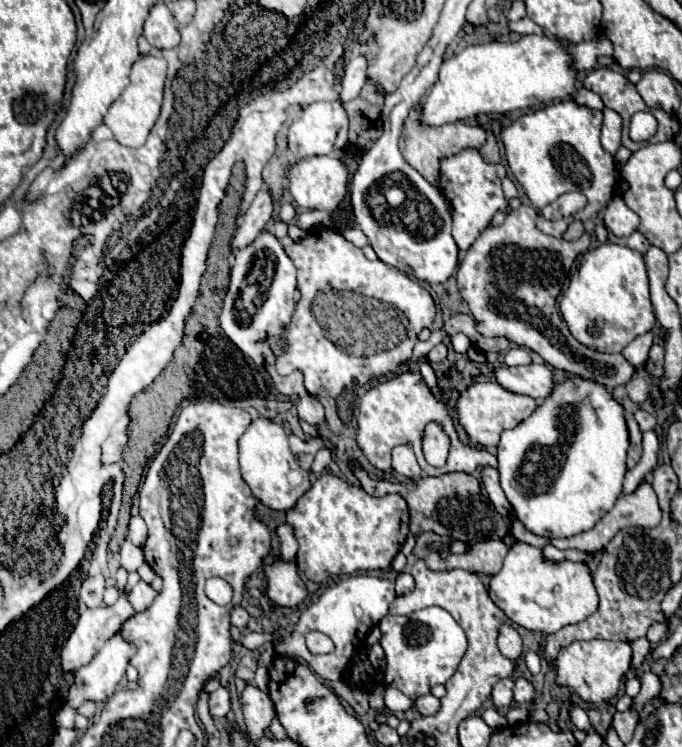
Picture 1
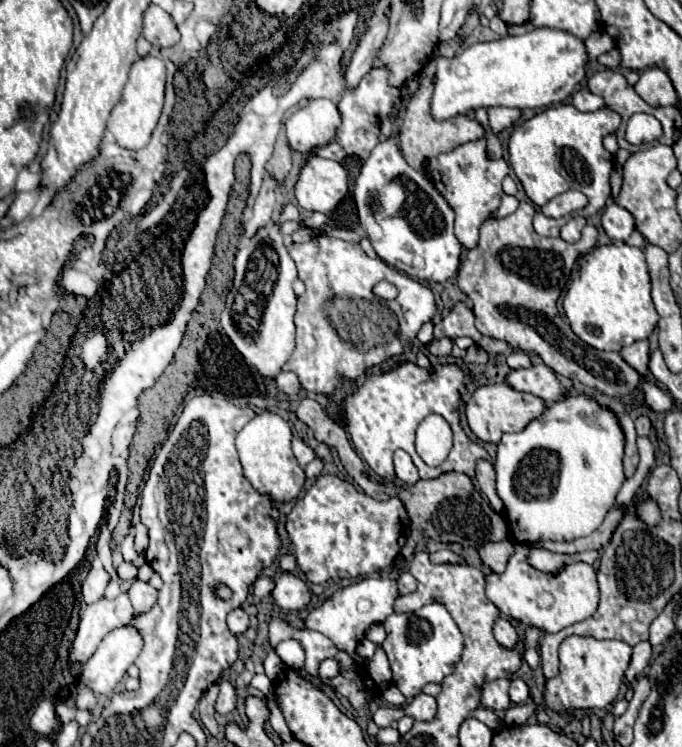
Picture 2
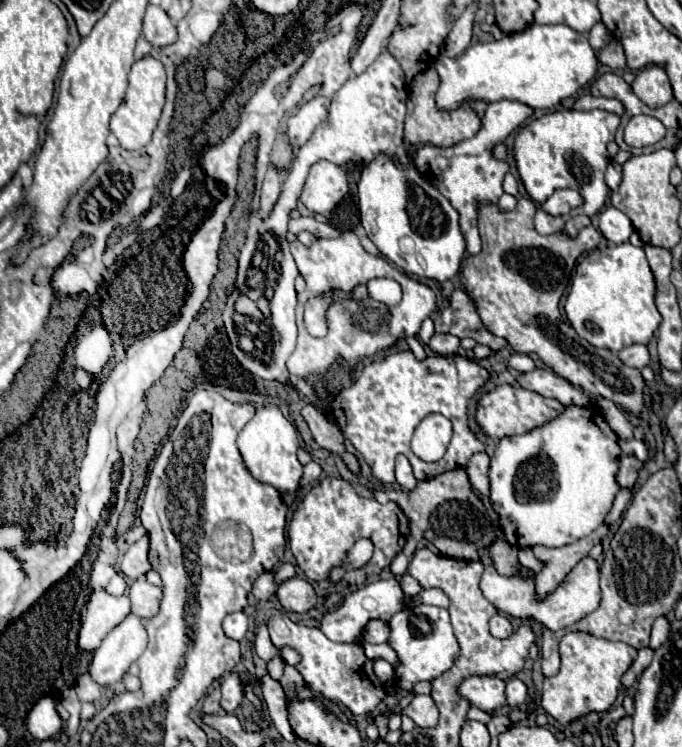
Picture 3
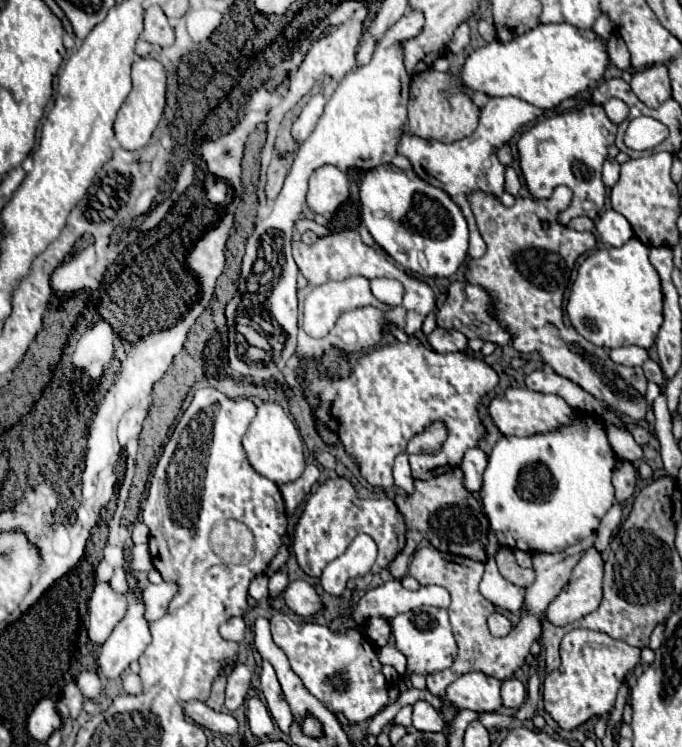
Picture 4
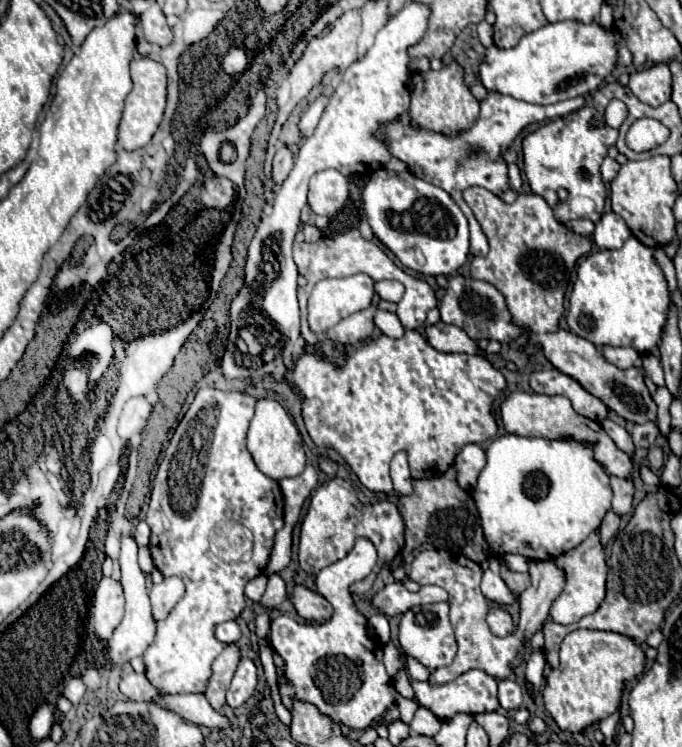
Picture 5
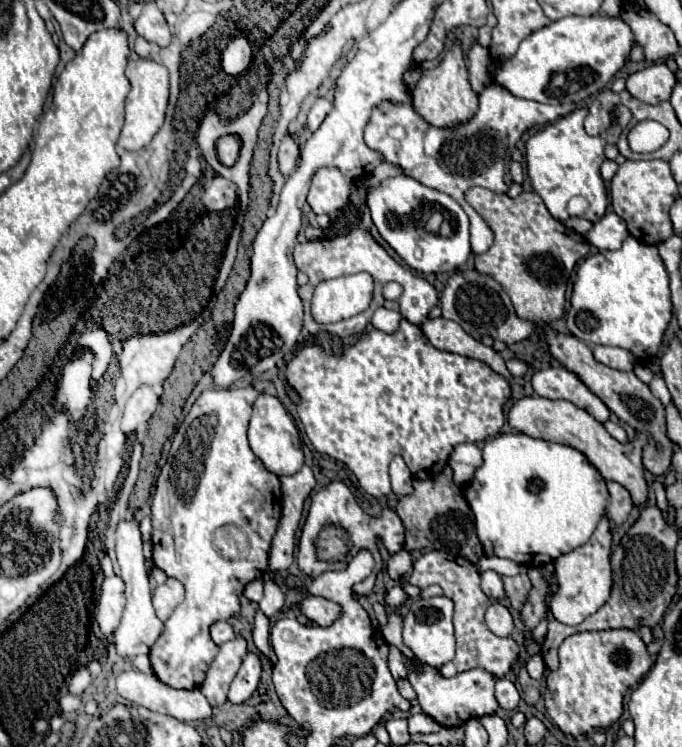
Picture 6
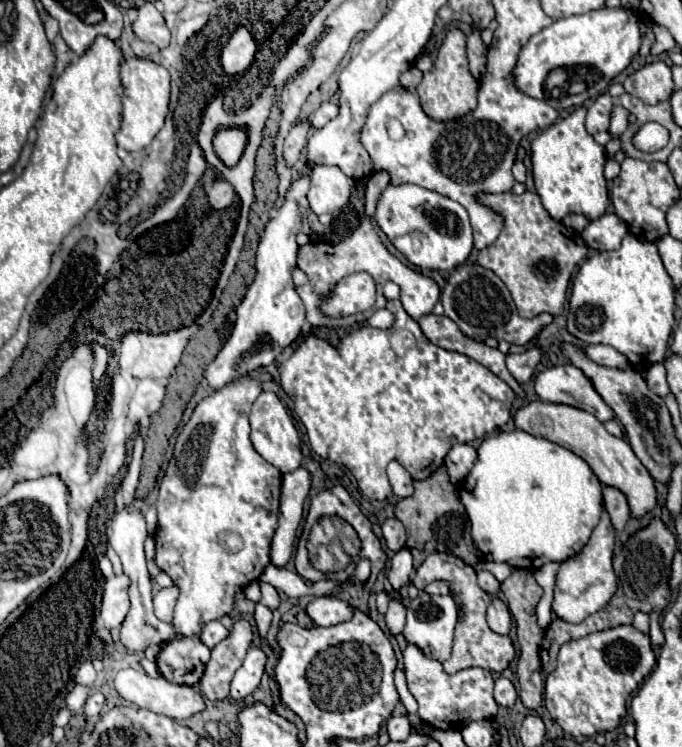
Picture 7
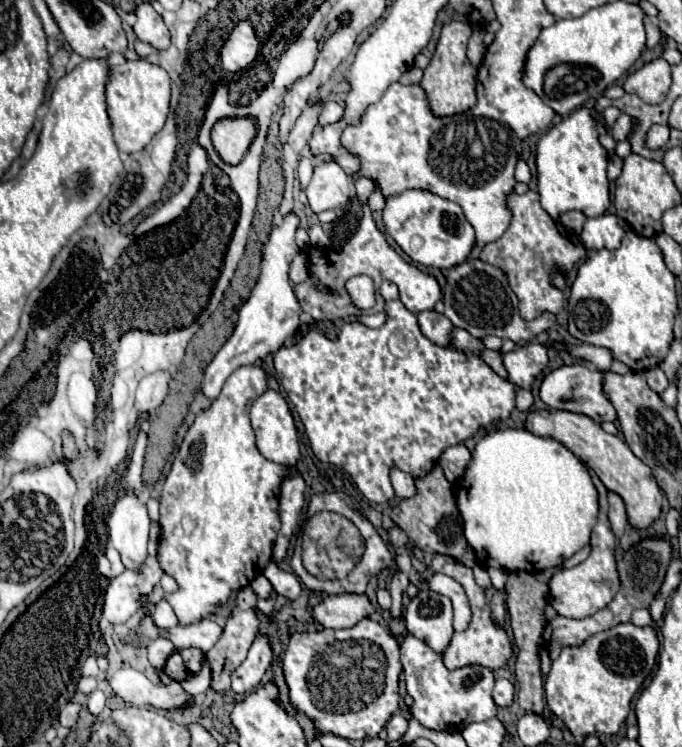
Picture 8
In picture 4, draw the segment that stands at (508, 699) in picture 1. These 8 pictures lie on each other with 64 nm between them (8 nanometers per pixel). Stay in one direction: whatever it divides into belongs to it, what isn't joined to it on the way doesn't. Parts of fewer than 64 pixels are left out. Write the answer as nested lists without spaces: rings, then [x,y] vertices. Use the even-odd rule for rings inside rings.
[[[470,672],[452,682],[446,690],[446,700],[456,708],[470,708],[476,712],[496,712],[502,708],[502,682],[482,672]]]

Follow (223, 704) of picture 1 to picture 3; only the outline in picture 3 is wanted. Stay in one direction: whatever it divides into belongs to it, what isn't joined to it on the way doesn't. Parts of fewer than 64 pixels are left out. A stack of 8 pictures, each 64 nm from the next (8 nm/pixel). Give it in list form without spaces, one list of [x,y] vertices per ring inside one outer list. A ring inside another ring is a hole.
[[[232,672],[228,676],[224,676],[222,680],[222,700],[220,700],[220,706],[232,714],[238,706],[240,706],[240,700],[244,696],[244,690],[242,690],[242,676],[238,672]]]

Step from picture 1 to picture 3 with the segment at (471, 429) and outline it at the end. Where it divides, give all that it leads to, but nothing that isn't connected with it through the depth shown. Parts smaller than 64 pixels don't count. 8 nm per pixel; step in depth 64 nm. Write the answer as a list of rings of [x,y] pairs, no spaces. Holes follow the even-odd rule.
[[[496,386],[494,390],[486,392],[480,396],[478,404],[476,404],[476,424],[478,428],[492,440],[500,440],[504,436],[514,436],[514,434],[524,434],[528,430],[532,430],[534,426],[544,424],[544,420],[550,420],[552,416],[560,414],[564,410],[564,406],[558,400],[548,400],[536,392],[524,390],[520,386]]]

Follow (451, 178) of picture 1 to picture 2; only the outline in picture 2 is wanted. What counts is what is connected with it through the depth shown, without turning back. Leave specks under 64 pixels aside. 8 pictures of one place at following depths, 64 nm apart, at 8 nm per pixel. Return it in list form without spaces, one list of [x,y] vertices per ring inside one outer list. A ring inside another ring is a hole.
[[[484,138],[462,144],[448,154],[440,154],[434,162],[428,162],[426,176],[434,182],[438,192],[452,206],[452,210],[456,214],[454,234],[466,250],[470,250],[478,244],[480,226],[484,224],[484,220],[492,218],[494,212],[498,210],[500,200],[504,196],[502,180],[508,172],[510,172],[510,168],[504,160],[490,160],[486,156],[486,140]]]

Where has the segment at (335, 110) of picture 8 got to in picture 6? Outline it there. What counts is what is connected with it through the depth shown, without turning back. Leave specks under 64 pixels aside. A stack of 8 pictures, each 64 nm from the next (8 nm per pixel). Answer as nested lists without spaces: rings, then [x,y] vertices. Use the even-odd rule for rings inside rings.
[[[318,98],[318,100],[314,102],[314,106],[310,108],[310,112],[308,112],[306,128],[308,128],[310,132],[314,132],[314,130],[322,124],[322,120],[324,120],[324,116],[330,112],[330,108],[332,108],[332,104],[330,104],[326,98]]]

